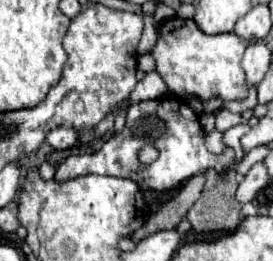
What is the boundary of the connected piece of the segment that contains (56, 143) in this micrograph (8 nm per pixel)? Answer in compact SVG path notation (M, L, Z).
M60 126L60 128L54 128L54 130L48 132L46 142L48 142L52 148L56 148L56 150L66 150L66 148L74 146L76 136L78 136L78 132L76 132L74 128Z

